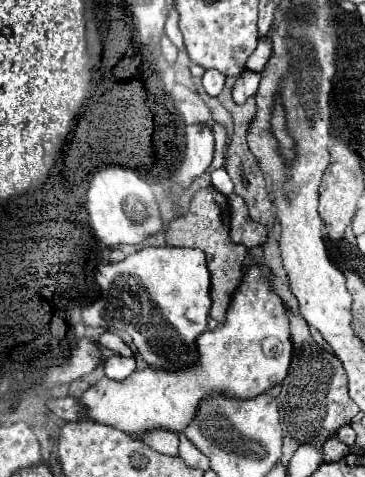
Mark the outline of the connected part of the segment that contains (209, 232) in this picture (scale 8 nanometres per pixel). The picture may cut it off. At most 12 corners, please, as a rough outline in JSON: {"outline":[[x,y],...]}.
{"outline":[[197,190],[171,222],[169,246],[199,248],[211,272],[211,318],[225,320],[247,248],[229,238],[229,204]]}

